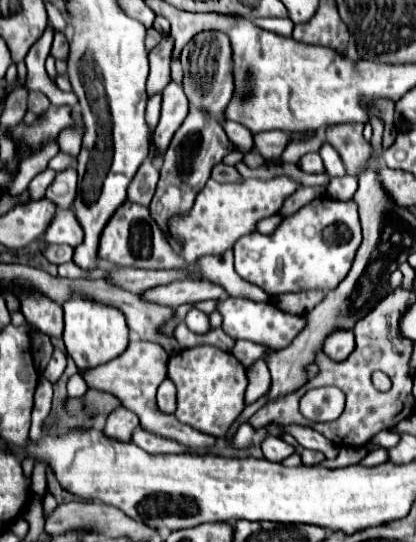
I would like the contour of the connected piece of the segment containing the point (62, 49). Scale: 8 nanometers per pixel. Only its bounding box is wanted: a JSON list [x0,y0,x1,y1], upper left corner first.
[50,33,69,62]

